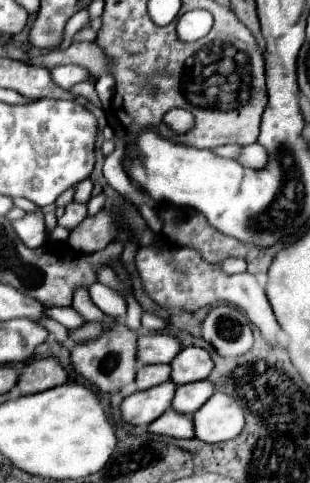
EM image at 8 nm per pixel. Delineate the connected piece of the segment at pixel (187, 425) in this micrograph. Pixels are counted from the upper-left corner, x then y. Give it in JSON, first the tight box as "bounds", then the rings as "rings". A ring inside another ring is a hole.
{"bounds":[149,410,193,438],"rings":[[[167,410],[163,416],[149,424],[149,432],[171,438],[193,438],[193,420],[189,414]]]}

